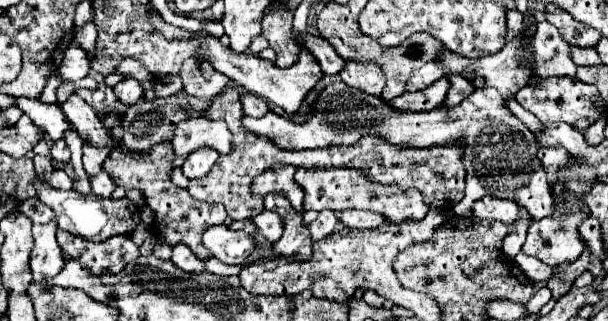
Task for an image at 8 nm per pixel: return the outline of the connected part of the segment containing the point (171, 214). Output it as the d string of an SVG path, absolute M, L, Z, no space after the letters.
M166 142L166 146L154 146L154 150L146 154L146 158L138 158L138 154L130 154L128 150L112 150L106 162L102 164L102 170L114 180L116 186L122 186L126 190L138 188L144 194L146 204L154 212L154 230L158 230L158 236L162 236L170 246L182 242L194 252L196 258L208 260L212 258L212 254L202 246L202 232L210 226L224 224L226 210L218 204L198 202L188 194L186 188L180 188L170 180L172 161L175 157L172 142Z

